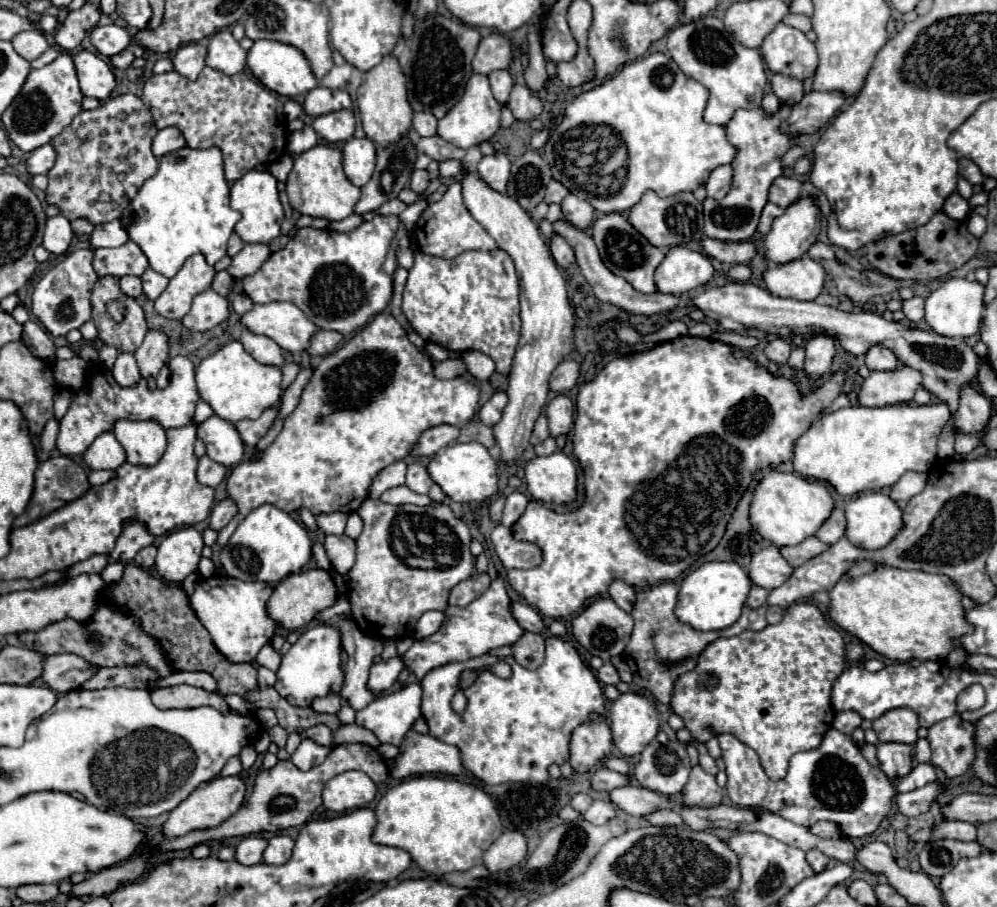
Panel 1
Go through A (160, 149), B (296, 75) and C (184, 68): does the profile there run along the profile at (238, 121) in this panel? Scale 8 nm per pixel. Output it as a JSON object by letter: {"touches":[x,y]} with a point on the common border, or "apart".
{"A":{"touches":[179,130]},"B":{"touches":[268,88]},"C":{"touches":[188,78]}}

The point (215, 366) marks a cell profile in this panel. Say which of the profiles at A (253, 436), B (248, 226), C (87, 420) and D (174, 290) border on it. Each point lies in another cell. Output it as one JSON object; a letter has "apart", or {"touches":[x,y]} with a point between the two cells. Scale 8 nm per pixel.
{"A":{"touches":[256,418]},"B":"apart","C":{"touches":[195,383]},"D":"apart"}

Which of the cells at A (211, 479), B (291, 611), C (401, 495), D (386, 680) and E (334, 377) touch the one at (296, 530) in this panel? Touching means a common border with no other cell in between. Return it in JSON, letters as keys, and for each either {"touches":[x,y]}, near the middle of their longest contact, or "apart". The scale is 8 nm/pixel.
{"A":"apart","B":{"touches":[286,576]},"C":"apart","D":"apart","E":{"touches":[250,512]}}

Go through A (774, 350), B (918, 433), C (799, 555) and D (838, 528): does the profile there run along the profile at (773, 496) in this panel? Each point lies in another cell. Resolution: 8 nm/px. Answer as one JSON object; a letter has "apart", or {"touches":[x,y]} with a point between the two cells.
{"A":"apart","B":{"touches":[813,479]},"C":{"touches":[798,542]},"D":{"touches":[825,519]}}

